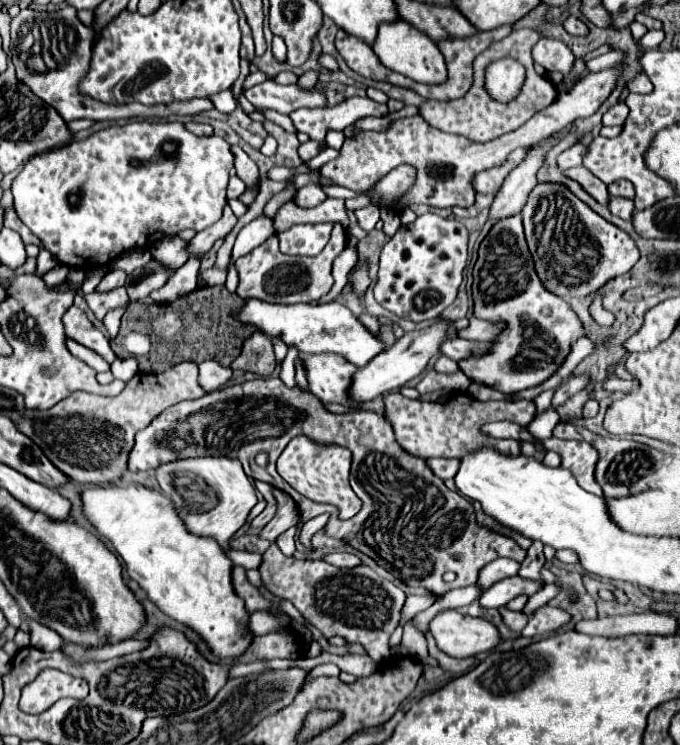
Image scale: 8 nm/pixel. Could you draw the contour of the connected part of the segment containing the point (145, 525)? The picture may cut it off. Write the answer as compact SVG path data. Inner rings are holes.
M139 484L89 488L83 492L83 506L89 522L97 528L101 536L105 536L113 544L115 552L123 558L129 576L137 580L137 584L147 592L147 598L163 614L195 630L205 640L215 658L237 660L249 650L255 636L247 628L249 612L233 588L233 562L213 538L189 534L167 496Z

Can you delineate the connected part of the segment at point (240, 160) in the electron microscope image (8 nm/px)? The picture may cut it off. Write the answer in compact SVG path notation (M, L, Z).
M231 146L231 150L235 154L237 176L245 182L247 188L259 188L259 168L257 168L257 164L239 146Z

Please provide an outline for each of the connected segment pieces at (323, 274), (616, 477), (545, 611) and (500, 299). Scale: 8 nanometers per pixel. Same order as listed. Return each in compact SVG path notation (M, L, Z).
M341 222L333 224L331 238L327 246L321 250L317 256L285 256L277 248L277 236L269 236L261 246L251 250L249 254L237 258L235 266L239 272L239 286L237 294L241 298L257 298L265 300L271 304L299 304L299 302L311 302L319 300L323 294L327 294L333 286L333 276L331 276L331 266L333 260L343 252L347 246L347 230Z
M559 422L554 430L553 436L555 438L573 438L573 440L583 440L587 444L591 444L597 452L599 452L599 462L597 466L605 464L605 472L595 472L595 480L597 484L601 486L603 490L603 498L623 498L623 496L629 496L629 494L637 494L637 492L643 492L647 490L647 478L651 478L651 474L657 470L659 462L663 460L663 452L659 450L653 450L645 444L639 444L639 442L633 442L633 440L613 440L613 438L605 438L605 436L599 436L595 432L591 432L582 427L582 430L573 425L572 422Z
M541 606L537 608L531 618L529 624L523 630L525 638L537 638L537 636L545 636L551 634L559 628L563 628L565 624L571 622L571 614L567 614L561 608L551 608L551 606Z
M521 214L497 220L479 246L479 258L473 268L475 316L485 320L505 320L505 332L495 340L489 354L461 360L461 370L473 380L493 386L501 392L519 392L527 384L543 384L551 378L571 352L577 338L587 336L581 318L571 306L547 292L535 274L533 258L527 250Z

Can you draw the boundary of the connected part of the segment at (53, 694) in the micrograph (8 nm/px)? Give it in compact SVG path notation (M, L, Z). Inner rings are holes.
M45 668L21 692L21 710L31 712L31 714L41 714L51 704L55 704L59 698L83 700L87 692L89 688L85 680L63 674L61 670Z

